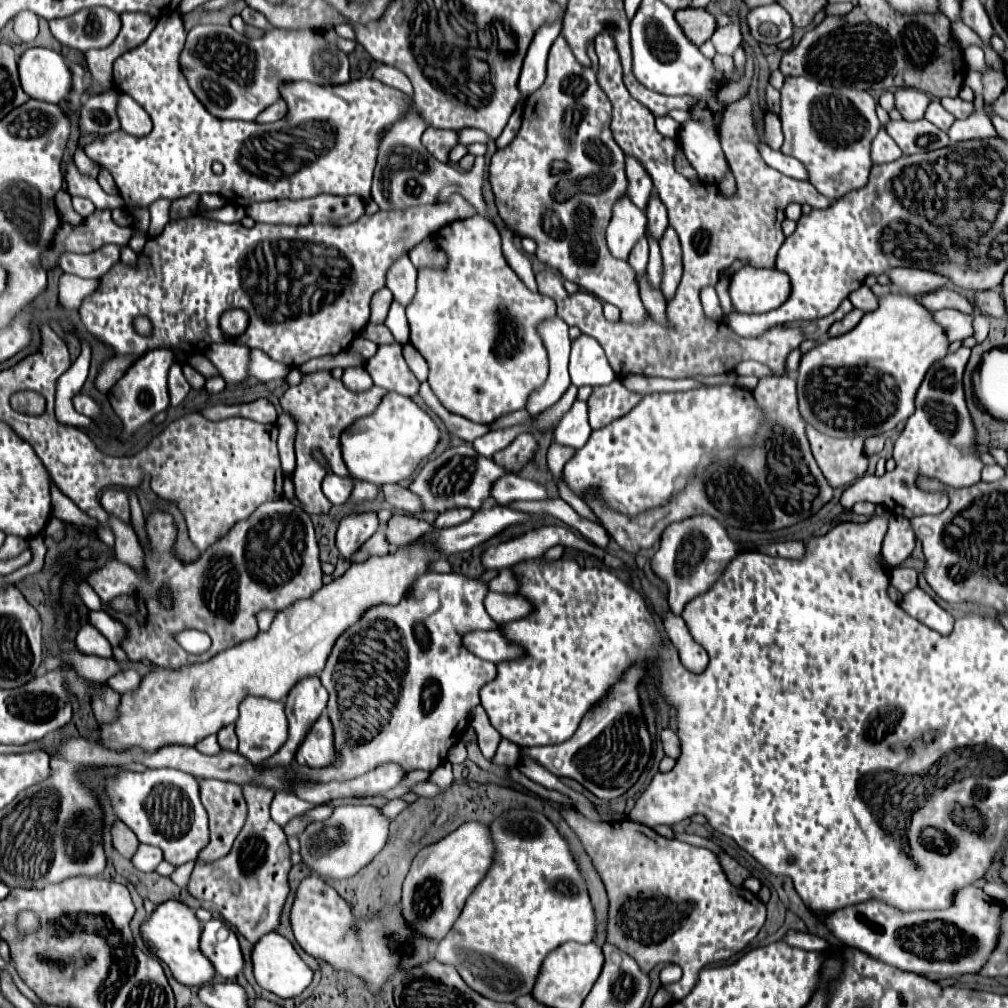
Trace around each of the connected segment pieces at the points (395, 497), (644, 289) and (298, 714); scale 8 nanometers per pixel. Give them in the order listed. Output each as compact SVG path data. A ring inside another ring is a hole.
M387 484L387 486L383 486L383 494L391 506L395 506L407 514L423 512L421 498L415 496L405 484Z
M643 276L643 280L641 280L639 286L641 286L641 300L643 300L647 312L651 312L651 316L653 316L653 320L655 320L657 324L667 326L667 312L665 312L667 302L665 302L663 294L661 294L659 290L649 288L647 276Z
M317 676L303 678L287 696L287 720L289 720L289 740L283 748L265 760L261 768L289 766L301 742L307 738L311 726L319 720L327 706L327 690Z

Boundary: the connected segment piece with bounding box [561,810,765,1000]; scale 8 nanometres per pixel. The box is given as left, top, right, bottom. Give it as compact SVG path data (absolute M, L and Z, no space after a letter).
M561 810L561 814L583 842L601 880L605 882L609 894L607 940L629 954L645 974L649 974L649 970L659 962L679 964L683 968L683 978L667 986L667 992L675 1000L681 1000L691 992L703 966L727 960L741 952L763 928L765 904L749 890L733 888L711 850L697 848L675 838L663 838L653 828L633 820L597 824L587 820L577 810Z

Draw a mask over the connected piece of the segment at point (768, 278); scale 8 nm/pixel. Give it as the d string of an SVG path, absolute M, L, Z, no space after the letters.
M743 266L731 276L729 296L735 312L763 314L779 308L791 292L789 278L775 268Z

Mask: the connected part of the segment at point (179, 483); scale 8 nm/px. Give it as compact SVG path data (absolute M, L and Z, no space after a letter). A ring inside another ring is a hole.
M187 414L145 448L151 490L177 502L199 552L225 538L237 522L247 520L263 502L283 496L278 434L276 424L257 424L247 418L211 422L201 414Z

